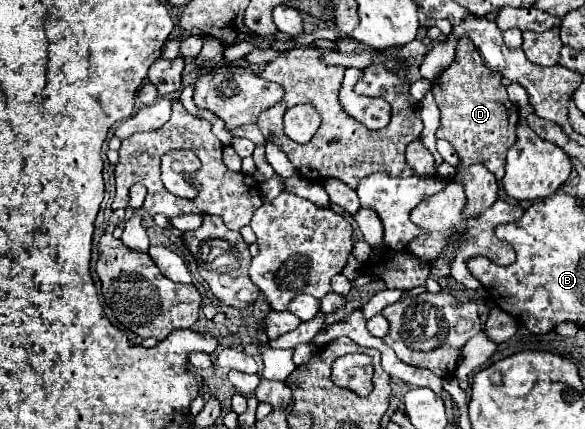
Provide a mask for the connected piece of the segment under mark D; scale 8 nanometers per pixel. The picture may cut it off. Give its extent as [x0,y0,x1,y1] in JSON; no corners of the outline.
[431,38,519,180]

